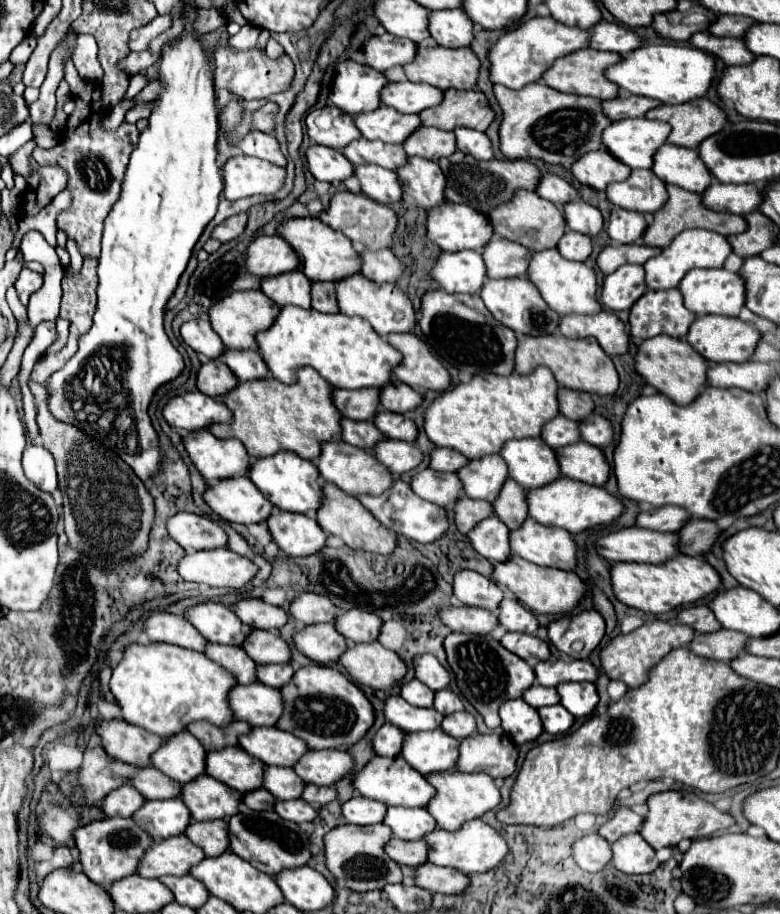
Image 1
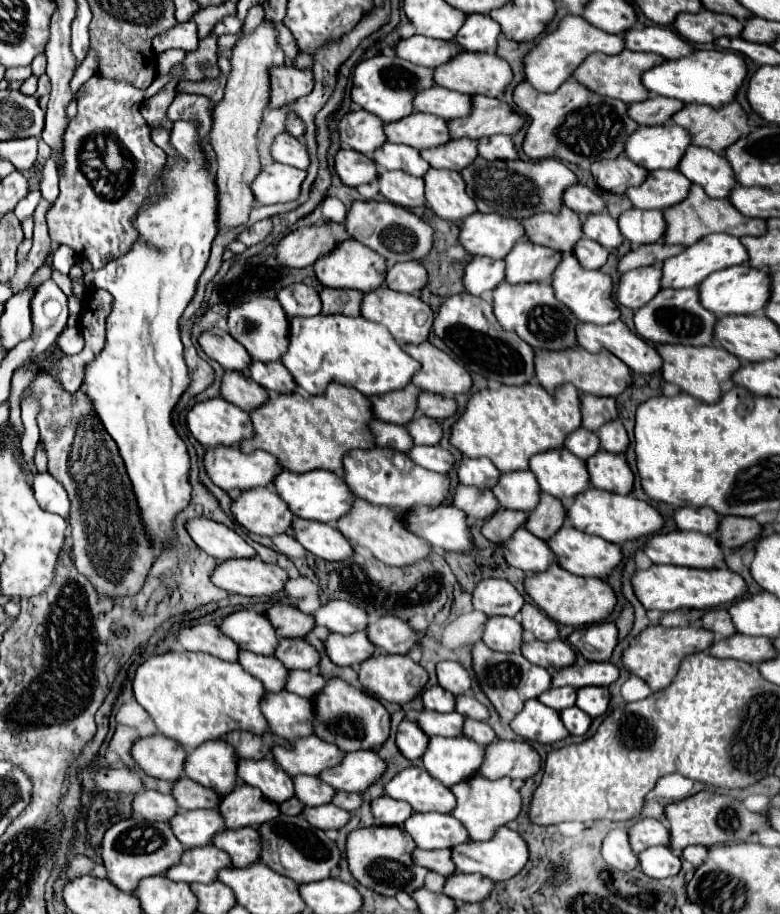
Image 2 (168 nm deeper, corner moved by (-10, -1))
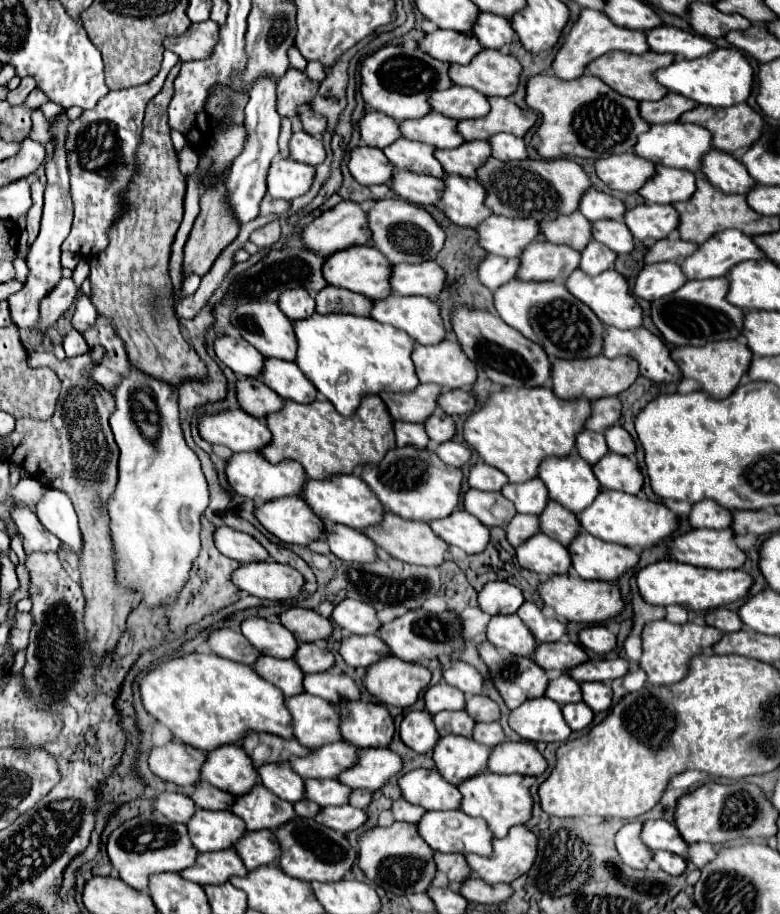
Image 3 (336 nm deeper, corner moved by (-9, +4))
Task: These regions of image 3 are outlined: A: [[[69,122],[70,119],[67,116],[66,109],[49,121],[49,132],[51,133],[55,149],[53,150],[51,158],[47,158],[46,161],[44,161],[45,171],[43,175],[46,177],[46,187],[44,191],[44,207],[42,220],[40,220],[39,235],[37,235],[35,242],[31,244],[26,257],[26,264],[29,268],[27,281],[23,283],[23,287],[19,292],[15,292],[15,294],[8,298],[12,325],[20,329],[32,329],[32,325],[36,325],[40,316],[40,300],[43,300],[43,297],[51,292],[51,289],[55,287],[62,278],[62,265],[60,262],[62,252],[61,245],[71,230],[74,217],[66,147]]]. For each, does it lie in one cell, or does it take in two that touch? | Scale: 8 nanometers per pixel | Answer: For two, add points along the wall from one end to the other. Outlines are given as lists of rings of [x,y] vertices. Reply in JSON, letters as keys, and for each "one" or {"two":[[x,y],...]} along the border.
{"A":"one"}

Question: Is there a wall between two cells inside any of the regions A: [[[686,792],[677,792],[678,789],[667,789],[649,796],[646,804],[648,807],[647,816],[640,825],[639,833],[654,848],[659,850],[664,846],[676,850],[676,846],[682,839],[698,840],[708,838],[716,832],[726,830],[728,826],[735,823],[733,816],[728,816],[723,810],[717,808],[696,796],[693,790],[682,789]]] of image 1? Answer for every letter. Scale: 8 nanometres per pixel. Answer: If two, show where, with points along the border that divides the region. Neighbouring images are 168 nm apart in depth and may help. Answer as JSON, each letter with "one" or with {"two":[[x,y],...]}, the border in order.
{"A":"one"}

